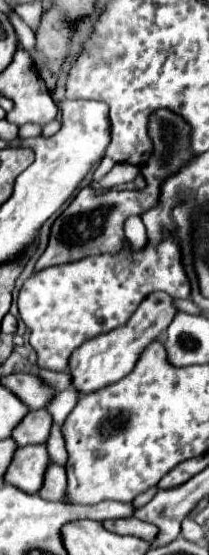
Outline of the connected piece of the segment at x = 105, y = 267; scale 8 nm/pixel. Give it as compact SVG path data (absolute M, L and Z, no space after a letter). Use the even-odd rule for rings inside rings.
M165 234L159 244L145 244L141 250L135 250L129 240L125 240L125 248L115 254L99 254L99 256L87 256L83 260L63 264L63 266L51 266L41 270L39 274L33 274L25 280L23 288L19 290L17 308L19 316L25 322L25 326L31 330L29 344L37 352L37 366L53 372L65 372L69 364L69 354L73 354L75 348L79 348L85 340L109 332L117 326L123 326L131 314L137 310L141 300L151 294L163 290L171 294L173 298L191 298L191 284L183 268L181 248L179 240L173 234Z

